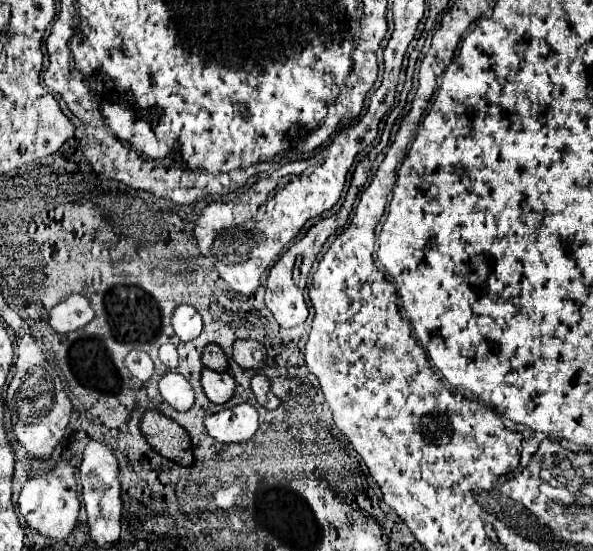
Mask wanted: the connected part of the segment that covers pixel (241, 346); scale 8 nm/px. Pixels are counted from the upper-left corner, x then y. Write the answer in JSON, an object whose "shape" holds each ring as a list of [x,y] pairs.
{"shape":[[[236,339],[234,341],[234,351],[232,351],[234,361],[244,367],[244,369],[262,369],[264,365],[264,357],[266,357],[266,349],[262,343],[258,341],[244,341],[244,339]]]}

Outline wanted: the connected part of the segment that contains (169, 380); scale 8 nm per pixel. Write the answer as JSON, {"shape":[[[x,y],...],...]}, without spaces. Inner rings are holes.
{"shape":[[[170,371],[160,377],[158,391],[164,401],[168,401],[176,411],[188,411],[194,405],[194,391],[190,383],[176,371]]]}

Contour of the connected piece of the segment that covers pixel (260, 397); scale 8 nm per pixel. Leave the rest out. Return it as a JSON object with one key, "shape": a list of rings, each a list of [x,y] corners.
{"shape":[[[256,373],[252,377],[252,393],[254,393],[256,401],[266,409],[276,409],[280,405],[280,399],[276,395],[272,395],[270,381],[264,373]]]}

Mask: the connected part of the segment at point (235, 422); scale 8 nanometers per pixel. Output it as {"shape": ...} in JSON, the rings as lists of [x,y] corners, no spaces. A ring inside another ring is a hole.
{"shape":[[[240,403],[230,409],[222,409],[204,419],[208,435],[220,443],[236,443],[250,439],[258,429],[258,413],[250,403]]]}

